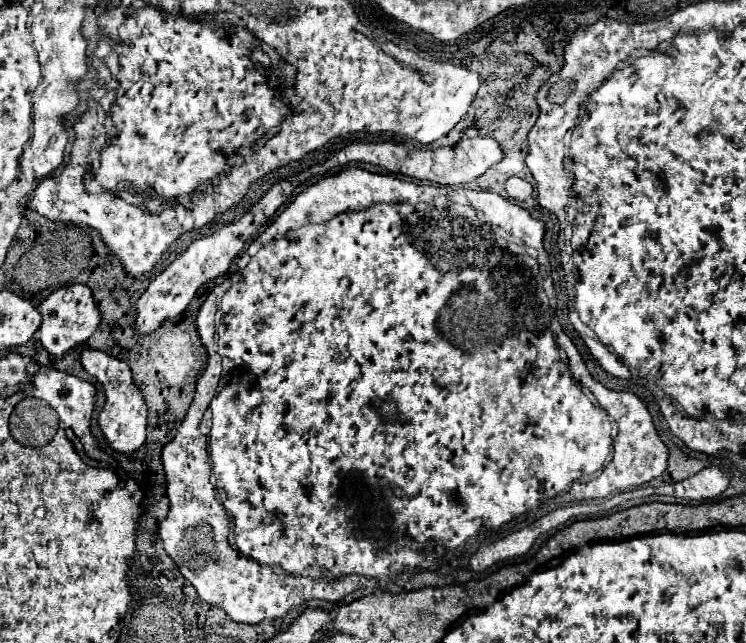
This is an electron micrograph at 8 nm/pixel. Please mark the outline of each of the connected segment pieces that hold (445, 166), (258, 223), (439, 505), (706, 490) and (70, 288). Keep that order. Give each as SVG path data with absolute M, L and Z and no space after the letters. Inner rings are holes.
M474 137L462 139L454 147L440 147L440 149L426 149L426 147L408 147L408 145L394 145L391 142L364 143L357 142L346 145L336 155L326 161L326 169L320 169L324 175L328 169L342 167L348 163L372 163L380 165L394 175L406 175L422 181L430 181L436 185L464 185L480 175L486 173L488 167L498 163L504 157L500 145L492 137Z
M252 207L248 213L244 213L242 217L234 219L232 223L220 227L216 233L212 233L210 237L198 239L194 243L190 243L190 247L180 253L150 285L148 289L142 293L142 297L138 299L138 317L136 317L136 333L152 333L156 331L166 319L174 319L178 317L188 303L192 301L192 297L196 295L196 291L210 279L216 279L220 275L226 275L232 259L240 253L240 249L244 247L246 239L250 239L262 225L264 219L272 219L274 211L278 209L262 209L262 207Z
M348 167L348 169L344 169L344 171L336 173L336 175L330 175L330 177L320 179L318 183L310 185L306 191L302 191L300 195L296 195L296 199L278 215L278 219L274 219L274 223L262 233L262 237L258 237L258 239L260 239L262 243L266 243L266 245L263 246L259 244L256 239L250 244L246 251L246 253L251 256L250 263L241 271L242 277L240 281L238 281L236 285L232 285L232 287L224 293L224 297L222 297L222 301L220 301L218 317L216 317L216 311L218 311L218 297L216 297L214 293L208 295L208 299L204 301L204 305L202 305L200 311L198 311L196 325L198 325L200 339L204 341L204 347L208 349L210 359L208 359L206 371L202 371L202 375L200 375L200 379L198 379L198 383L196 383L196 395L194 395L192 407L188 409L188 413L186 413L186 417L184 417L184 421L182 421L178 433L176 433L176 437L174 437L168 445L164 445L164 449L162 449L162 463L164 463L166 481L168 481L170 513L168 513L166 521L160 523L160 529L158 529L158 535L160 535L162 543L164 543L166 553L174 559L174 563L176 563L178 569L180 569L180 573L196 587L200 599L204 599L206 603L212 603L212 605L222 607L222 609L228 613L228 617L234 619L234 621L238 621L238 623L260 623L260 621L264 621L264 619L284 617L292 607L298 607L298 605L302 605L302 603L306 603L306 601L310 601L310 599L326 600L332 603L342 600L354 590L354 587L351 590L349 588L349 584L352 584L352 575L364 575L364 577L376 581L378 587L386 587L388 583L404 583L404 581L412 579L414 575L418 575L418 571L420 571L420 549L436 549L436 547L444 549L444 555L426 555L426 559L424 559L430 577L434 577L434 581L430 581L430 585L462 583L462 581L468 581L468 579L472 577L472 571L468 569L468 563L466 563L466 561L468 561L468 557L474 553L474 549L472 549L472 551L470 551L470 549L460 549L460 551L456 551L456 555L450 553L450 551L456 549L458 545L462 545L468 537L476 535L476 533L480 531L480 527L488 525L488 529L498 529L500 525L508 523L508 521L514 519L514 517L524 515L524 513L530 511L532 507L540 505L544 499L550 499L550 497L554 497L554 495L558 495L558 493L562 495L560 501L564 501L565 505L574 503L574 499L576 499L576 501L582 501L582 499L600 499L600 497L608 497L608 495L612 495L612 493L620 493L620 491L626 491L626 489L640 487L640 485L644 485L644 483L648 483L648 481L652 481L654 477L660 477L660 475L664 473L664 469L666 469L666 459L668 459L668 447L660 441L660 437L658 437L658 433L656 433L656 429L654 429L654 425L652 425L652 417L650 417L646 405L644 405L644 403L638 399L638 395L634 395L634 393L628 393L628 391L620 391L620 393L618 393L618 391L610 391L610 389L606 389L604 385L600 385L598 381L594 381L594 379L590 377L590 373L588 373L588 369L586 369L586 365L584 365L584 361L582 361L578 349L574 347L574 343L570 341L570 337L564 335L559 321L554 319L550 326L548 297L546 297L546 293L544 293L544 289L542 289L542 279L544 279L544 277L540 275L540 261L536 259L536 251L544 251L542 241L544 241L546 225L544 225L544 221L534 219L526 209L514 205L510 200L511 198L509 196L500 197L498 193L476 191L464 187L422 186L418 185L418 183L412 183L412 181L398 179L398 177L394 177L394 175L378 175L378 173L370 173L370 171L366 171L366 169L360 169L360 167ZM476 211L480 211L480 215L482 215L484 221L488 221L488 223L492 223L492 225L496 225L496 227L488 227L486 223L482 223L482 221L478 219L478 213L476 213ZM554 336L556 337L558 345L566 351L568 361L564 359L560 347L556 345ZM388 523L396 523L396 527L404 527L404 531L408 531L408 537L406 537L406 535L392 535L392 539L388 539L388 551L384 551L384 555L380 555L380 559L376 559L376 563L372 563L372 559L368 559L368 555L364 555L364 543L372 543L372 531L376 531L376 527L388 527ZM226 533L235 535L231 536L234 540L231 544L228 543L231 537L228 538ZM326 573L330 573L334 579L321 580L321 577L324 577Z
M706 467L700 473L672 484L674 494L671 496L686 501L706 501L706 499L716 499L724 489L728 487L730 479L724 475L718 467Z
M66 285L54 291L50 297L46 297L40 305L42 313L42 325L40 325L40 341L44 349L52 357L62 357L68 349L84 343L100 325L100 311L96 307L96 301L92 297L92 291L88 285Z

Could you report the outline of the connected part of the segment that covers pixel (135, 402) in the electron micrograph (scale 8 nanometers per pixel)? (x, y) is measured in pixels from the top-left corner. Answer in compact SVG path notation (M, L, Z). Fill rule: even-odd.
M86 349L82 351L82 357L80 357L84 369L98 379L98 383L102 385L104 389L104 395L106 395L106 405L104 409L100 411L100 417L98 417L98 423L100 423L100 429L102 433L106 435L110 447L114 451L120 451L120 453L130 453L130 451L136 451L144 441L146 441L146 417L148 417L148 407L144 403L144 397L142 397L142 391L136 387L134 379L132 379L132 369L128 363L112 357L110 353L104 353L104 351L94 351L94 349Z

